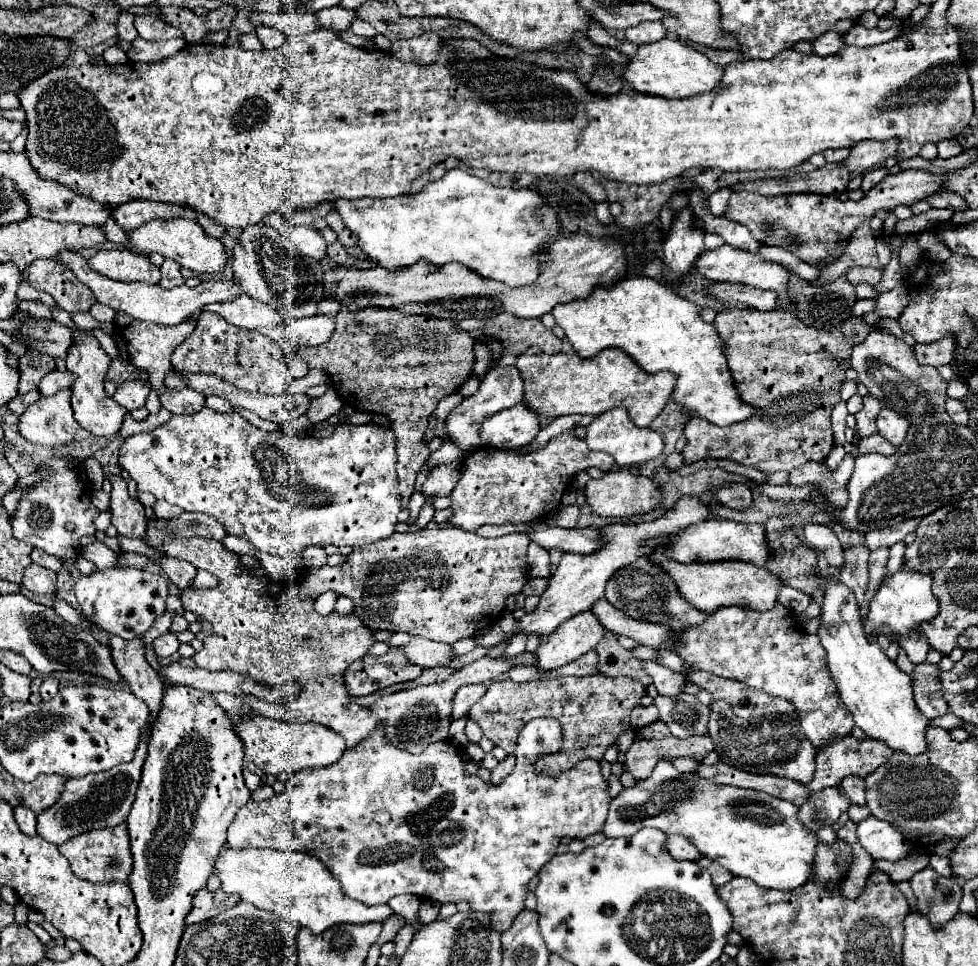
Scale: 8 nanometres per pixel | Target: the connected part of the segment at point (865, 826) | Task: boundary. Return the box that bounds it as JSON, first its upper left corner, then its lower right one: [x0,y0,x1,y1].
[856,816,910,862]

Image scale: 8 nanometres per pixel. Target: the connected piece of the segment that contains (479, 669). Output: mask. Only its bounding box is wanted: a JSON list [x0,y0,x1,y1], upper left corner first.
[370,650,538,754]

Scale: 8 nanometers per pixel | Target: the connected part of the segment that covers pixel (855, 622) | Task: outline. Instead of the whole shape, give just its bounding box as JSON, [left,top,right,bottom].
[816,576,928,754]

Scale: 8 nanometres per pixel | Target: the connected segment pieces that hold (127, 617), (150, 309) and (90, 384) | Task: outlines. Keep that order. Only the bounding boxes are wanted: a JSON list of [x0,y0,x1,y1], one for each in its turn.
[[74,566,168,640],[58,250,244,326],[72,378,126,436]]

